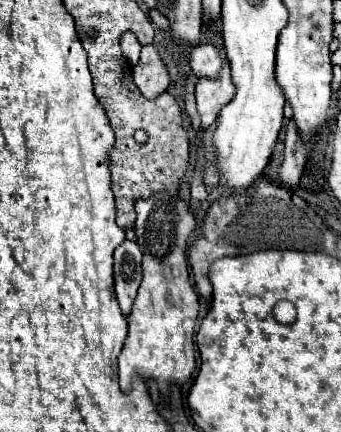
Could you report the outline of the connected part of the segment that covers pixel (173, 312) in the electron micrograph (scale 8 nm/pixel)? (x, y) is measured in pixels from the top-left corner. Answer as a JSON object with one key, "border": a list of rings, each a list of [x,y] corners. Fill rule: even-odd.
{"border":[[[156,193],[150,195],[148,199],[138,199],[136,201],[136,239],[138,245],[144,253],[142,269],[144,277],[136,295],[136,301],[132,305],[132,311],[128,315],[128,337],[124,341],[122,353],[118,357],[118,367],[120,367],[120,387],[124,391],[130,389],[132,375],[138,373],[142,379],[156,379],[158,387],[168,393],[168,385],[184,385],[190,375],[194,373],[196,367],[196,351],[194,351],[194,323],[200,311],[198,305],[198,295],[190,283],[188,277],[188,263],[186,263],[186,247],[190,235],[196,231],[198,221],[196,215],[190,211],[188,201],[182,195],[168,195],[168,193]]]}

